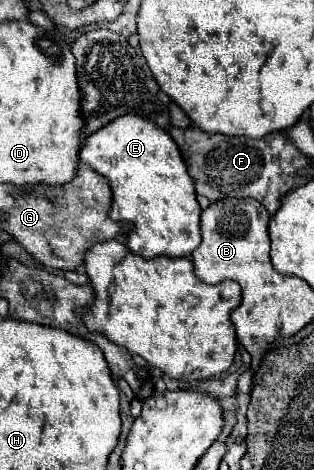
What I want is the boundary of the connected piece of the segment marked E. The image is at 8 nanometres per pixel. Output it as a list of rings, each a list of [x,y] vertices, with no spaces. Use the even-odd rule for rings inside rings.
[[[118,116],[112,124],[88,136],[78,152],[80,162],[110,182],[110,218],[134,224],[126,246],[142,256],[190,256],[200,246],[200,206],[192,178],[168,132],[140,116]]]

